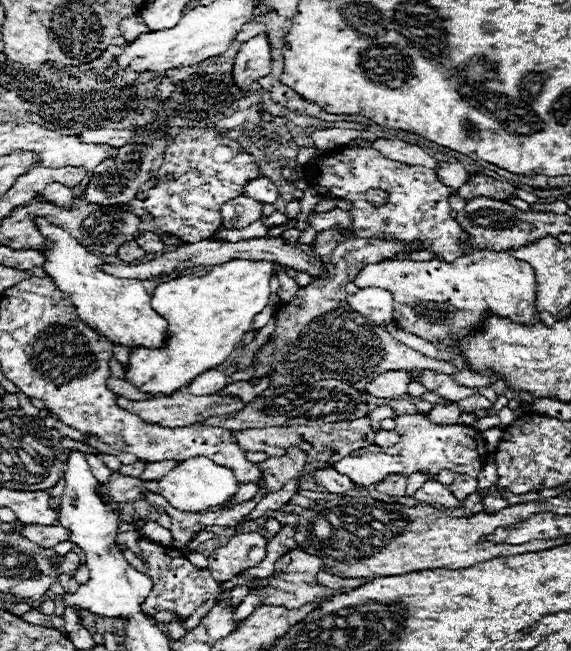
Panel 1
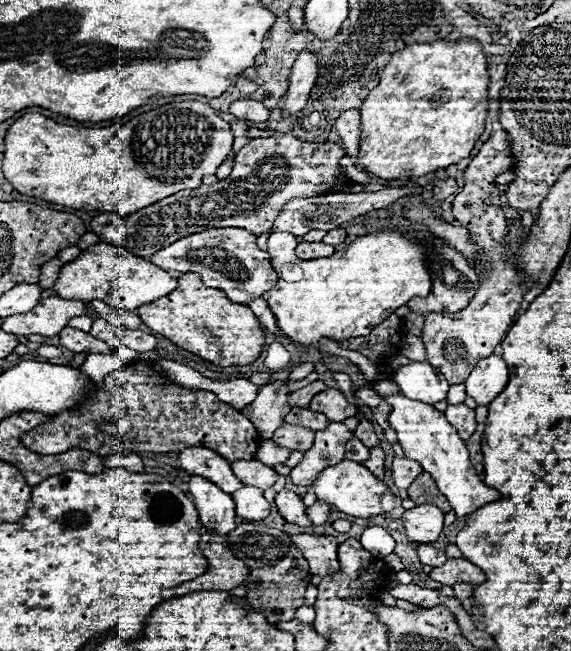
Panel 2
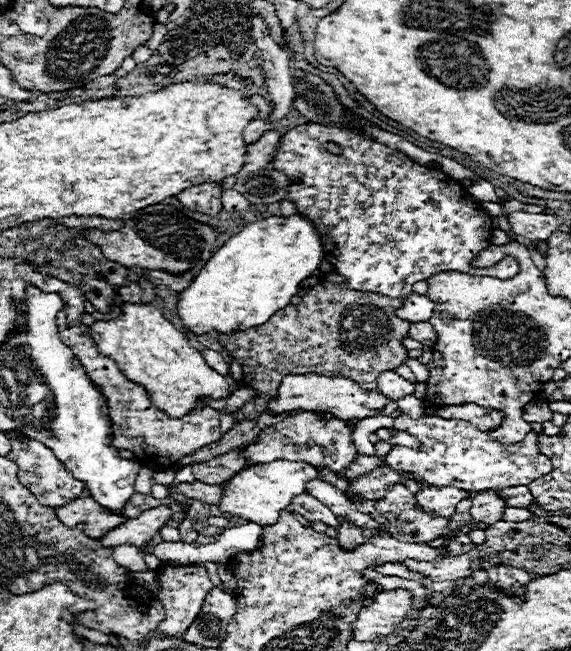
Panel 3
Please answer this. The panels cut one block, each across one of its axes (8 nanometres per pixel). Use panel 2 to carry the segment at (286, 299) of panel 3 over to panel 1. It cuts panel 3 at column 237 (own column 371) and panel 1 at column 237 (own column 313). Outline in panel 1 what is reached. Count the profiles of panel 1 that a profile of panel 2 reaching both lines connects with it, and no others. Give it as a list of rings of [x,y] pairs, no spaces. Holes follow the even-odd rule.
[[[230,260],[230,262],[224,262],[224,264],[216,264],[216,266],[202,268],[202,270],[196,272],[196,274],[182,276],[182,278],[174,278],[174,280],[170,280],[170,282],[162,282],[162,284],[158,284],[158,286],[154,288],[154,292],[152,292],[152,300],[150,300],[150,304],[152,304],[152,308],[154,308],[154,310],[168,322],[168,332],[166,332],[164,346],[162,346],[162,348],[148,348],[148,352],[142,352],[142,348],[130,348],[130,358],[128,358],[128,364],[124,366],[124,380],[128,380],[128,382],[134,384],[138,390],[148,392],[148,394],[152,394],[152,396],[170,396],[170,394],[174,394],[176,390],[180,390],[182,386],[188,386],[188,384],[190,384],[196,376],[200,376],[202,372],[212,370],[212,368],[216,368],[218,364],[222,364],[222,362],[230,356],[230,352],[242,342],[244,334],[248,334],[248,332],[252,330],[252,320],[254,320],[254,316],[260,314],[260,312],[264,310],[264,306],[268,306],[268,302],[270,302],[270,286],[268,286],[268,282],[270,282],[270,276],[272,276],[272,274],[274,274],[274,264],[272,264],[272,262]]]

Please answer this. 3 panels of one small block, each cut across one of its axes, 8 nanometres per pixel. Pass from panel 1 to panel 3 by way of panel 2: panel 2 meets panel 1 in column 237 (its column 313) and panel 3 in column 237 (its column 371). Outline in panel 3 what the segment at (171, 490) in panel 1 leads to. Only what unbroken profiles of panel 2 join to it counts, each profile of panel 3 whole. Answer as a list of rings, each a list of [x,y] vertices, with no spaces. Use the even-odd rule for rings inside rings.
[[[274,460],[270,464],[254,464],[250,468],[242,468],[222,484],[222,498],[218,508],[220,512],[226,512],[230,516],[238,516],[262,526],[274,524],[278,520],[280,510],[284,510],[294,496],[306,492],[304,484],[306,480],[312,480],[312,478],[320,478],[320,474],[316,472],[314,466],[306,462]]]

